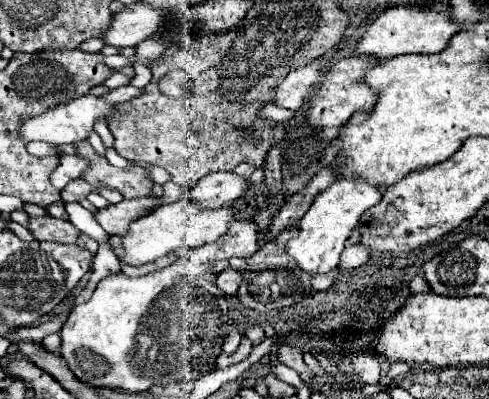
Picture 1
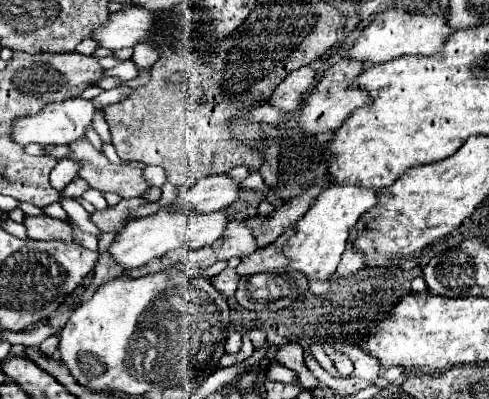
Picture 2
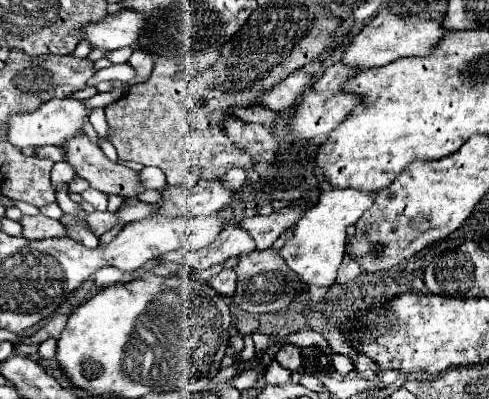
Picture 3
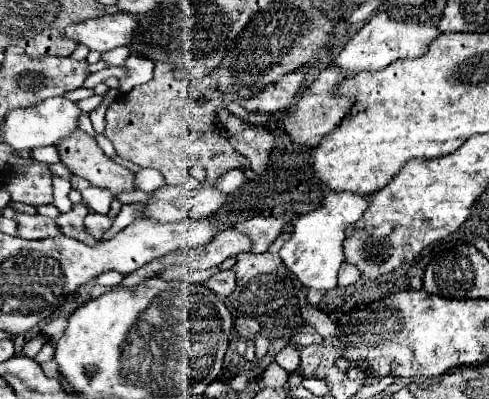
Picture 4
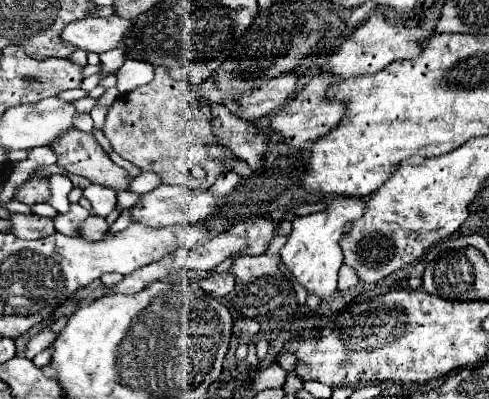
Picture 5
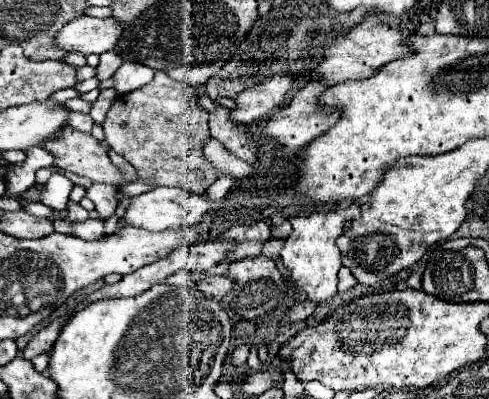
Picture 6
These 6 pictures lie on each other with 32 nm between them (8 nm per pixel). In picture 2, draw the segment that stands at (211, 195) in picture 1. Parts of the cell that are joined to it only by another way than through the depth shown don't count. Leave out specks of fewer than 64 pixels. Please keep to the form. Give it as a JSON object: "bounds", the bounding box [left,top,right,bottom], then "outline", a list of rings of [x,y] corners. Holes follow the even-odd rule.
{"bounds":[176,174,242,212],"outline":[[[216,174],[202,178],[192,188],[182,188],[182,196],[176,204],[184,208],[194,208],[198,212],[214,212],[230,206],[240,192],[242,186],[232,176]]]}

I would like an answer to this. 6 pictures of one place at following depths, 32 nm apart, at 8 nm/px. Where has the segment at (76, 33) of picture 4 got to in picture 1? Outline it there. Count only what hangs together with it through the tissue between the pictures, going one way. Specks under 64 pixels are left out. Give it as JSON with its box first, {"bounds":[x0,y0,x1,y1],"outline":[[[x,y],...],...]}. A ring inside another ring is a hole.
{"bounds":[102,2,168,48],"outline":[[[144,2],[124,6],[122,12],[114,14],[112,26],[102,40],[120,48],[138,46],[140,42],[160,32],[160,28],[164,28],[164,16],[168,16],[168,10],[152,8]]]}

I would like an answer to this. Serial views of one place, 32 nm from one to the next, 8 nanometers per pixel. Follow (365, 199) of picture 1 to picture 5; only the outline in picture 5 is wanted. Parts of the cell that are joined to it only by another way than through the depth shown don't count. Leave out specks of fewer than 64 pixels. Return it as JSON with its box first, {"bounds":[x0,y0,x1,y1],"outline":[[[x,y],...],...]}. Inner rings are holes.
{"bounds":[280,196,364,298],"outline":[[[328,196],[326,208],[302,218],[292,220],[292,234],[288,236],[288,242],[280,250],[280,258],[284,266],[292,272],[292,276],[308,290],[318,294],[320,298],[328,296],[336,290],[338,270],[342,266],[342,248],[340,238],[344,236],[344,226],[348,222],[356,222],[364,212],[364,200],[358,196]]]}

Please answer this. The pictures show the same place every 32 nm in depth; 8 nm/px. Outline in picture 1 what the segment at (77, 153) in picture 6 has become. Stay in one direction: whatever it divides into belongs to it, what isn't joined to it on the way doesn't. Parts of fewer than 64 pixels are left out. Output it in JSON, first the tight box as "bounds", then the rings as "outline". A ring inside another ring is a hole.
{"bounds":[76,140,152,200],"outline":[[[88,140],[76,144],[78,154],[90,160],[90,168],[84,172],[84,178],[96,186],[98,182],[116,188],[126,200],[132,198],[144,198],[152,196],[152,178],[148,176],[148,170],[142,166],[130,166],[130,168],[114,168],[108,164],[106,158],[100,158]]]}

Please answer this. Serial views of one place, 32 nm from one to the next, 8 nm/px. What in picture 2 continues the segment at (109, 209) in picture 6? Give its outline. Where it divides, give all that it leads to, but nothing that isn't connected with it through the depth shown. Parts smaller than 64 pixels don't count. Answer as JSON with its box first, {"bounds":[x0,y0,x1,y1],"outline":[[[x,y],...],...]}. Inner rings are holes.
{"bounds":[84,190,108,210],"outline":[[[88,190],[88,192],[84,194],[84,198],[86,198],[96,210],[104,210],[104,208],[108,206],[108,202],[104,200],[104,196],[102,196],[98,190]]]}

